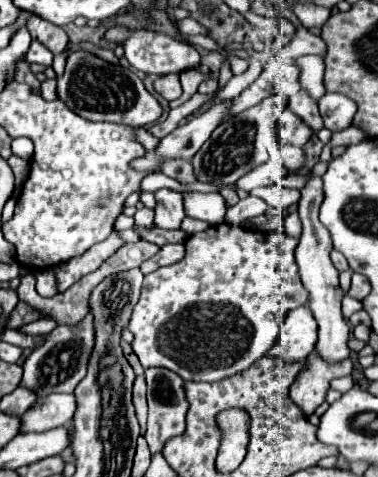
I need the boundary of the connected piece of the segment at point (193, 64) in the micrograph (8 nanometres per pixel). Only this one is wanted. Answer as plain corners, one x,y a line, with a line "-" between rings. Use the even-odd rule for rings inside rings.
123,25
117,27
109,27
105,31
105,39
121,45
125,49
125,57
131,63
131,67
135,67
137,71
143,73
155,73
155,75
165,75
165,73
173,73
173,71
183,71
187,68
197,68
200,65
200,54
187,43
181,43
173,37
169,37
163,31
151,31
151,29
129,29

